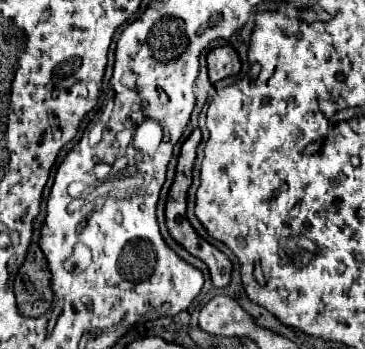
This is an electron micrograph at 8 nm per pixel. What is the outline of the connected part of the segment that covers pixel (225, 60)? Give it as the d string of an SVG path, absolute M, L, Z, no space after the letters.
M231 45L211 49L207 55L207 63L209 63L211 83L217 83L217 81L231 77L231 75L237 75L241 69L241 61Z

